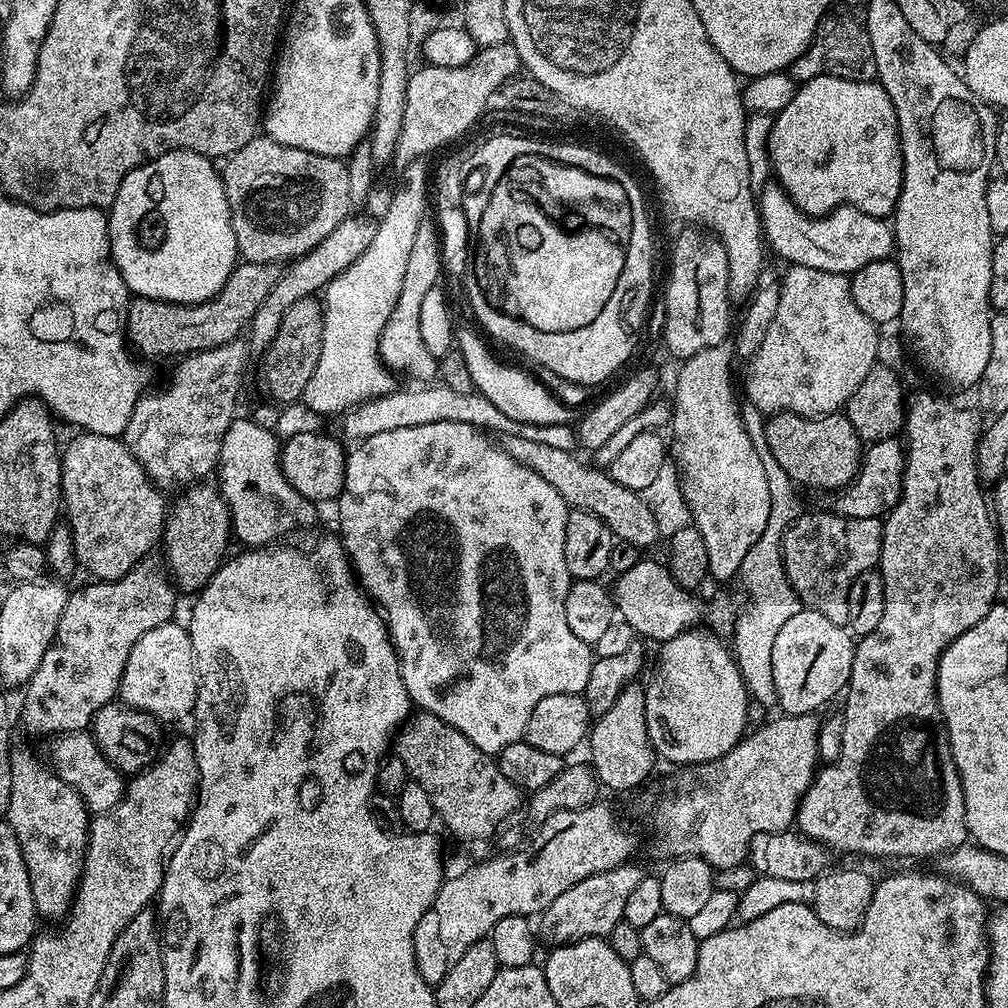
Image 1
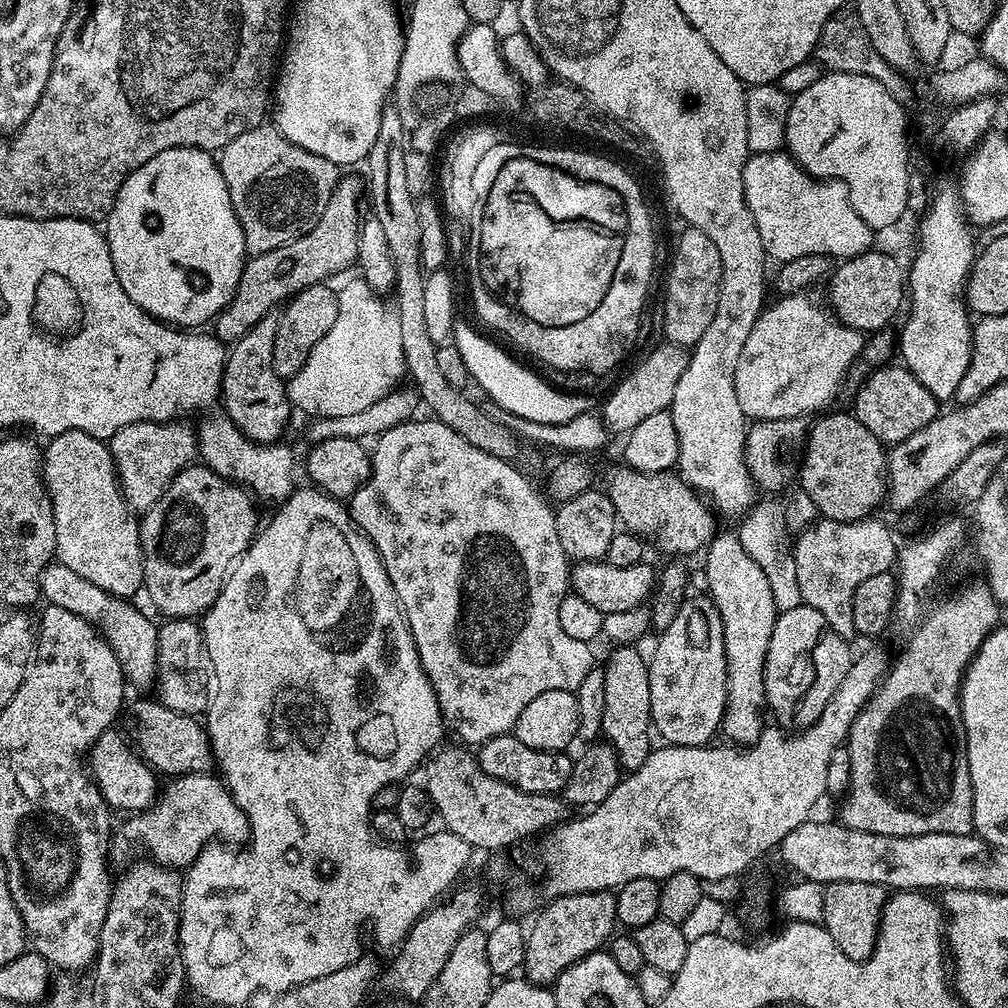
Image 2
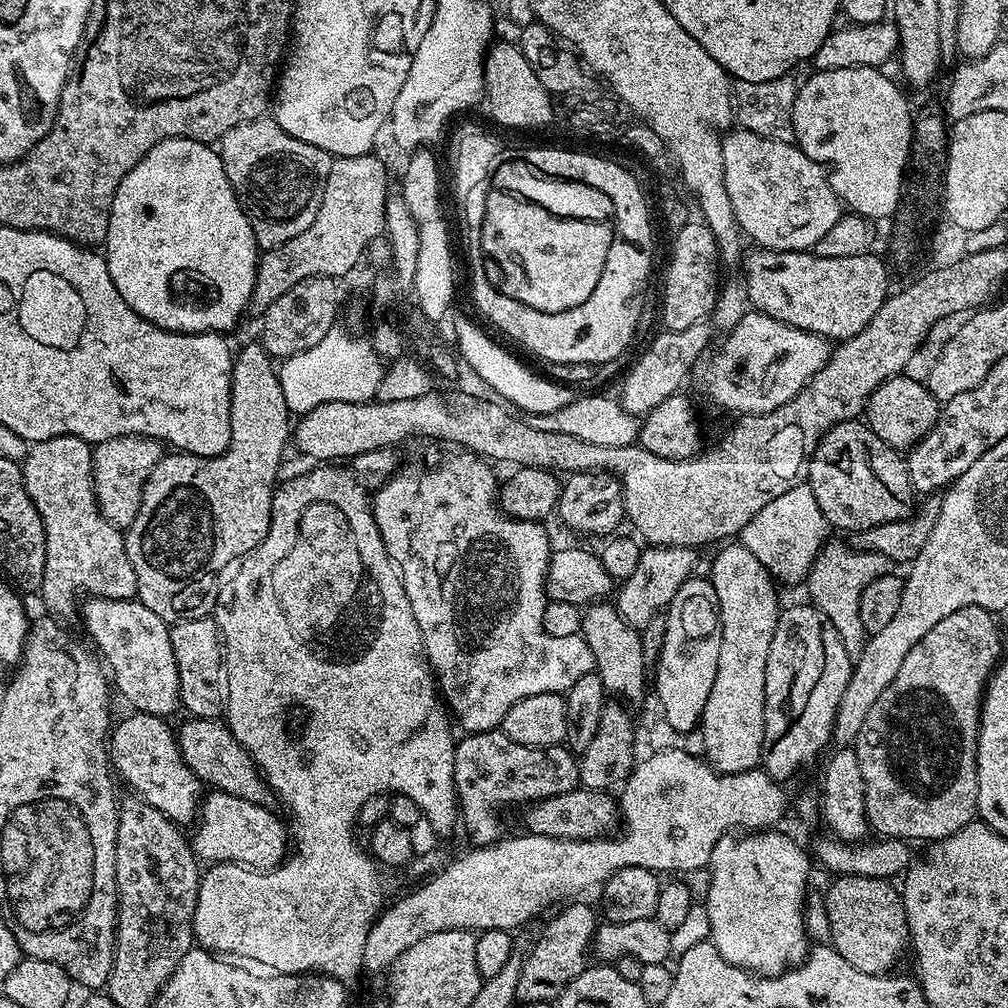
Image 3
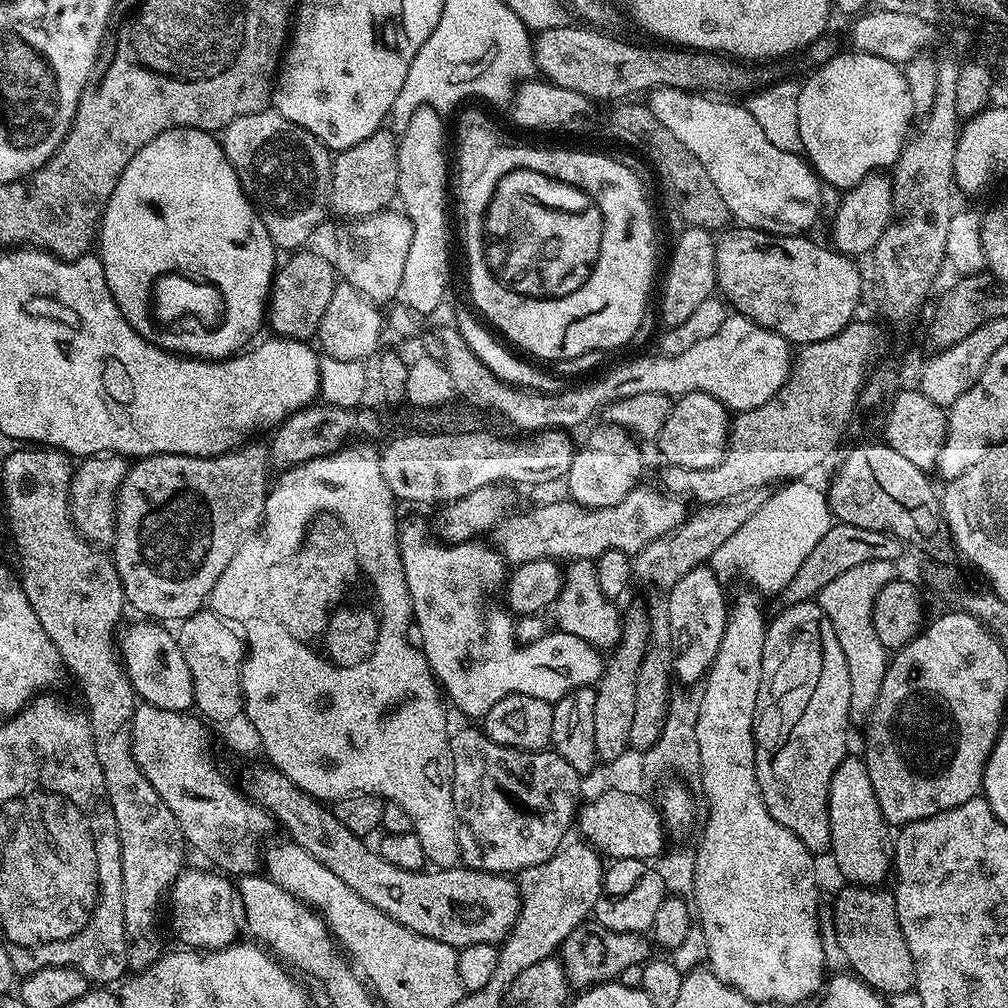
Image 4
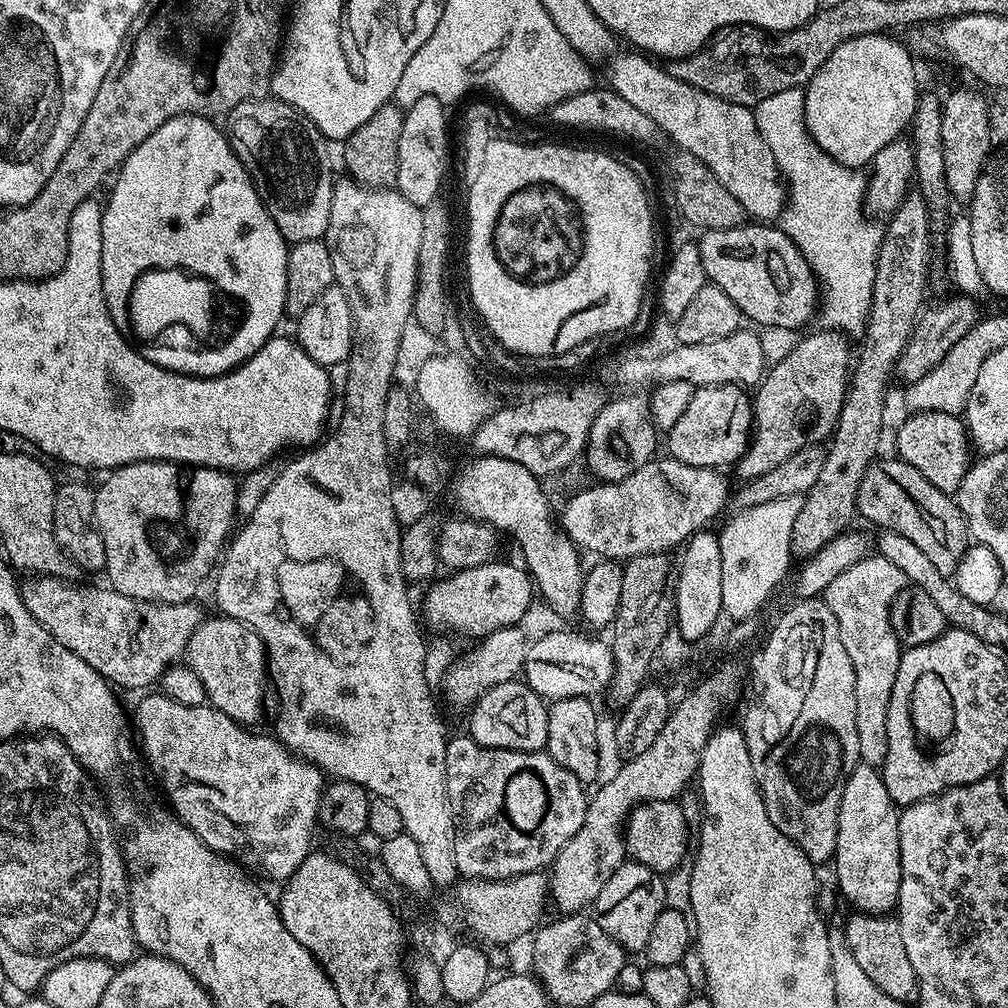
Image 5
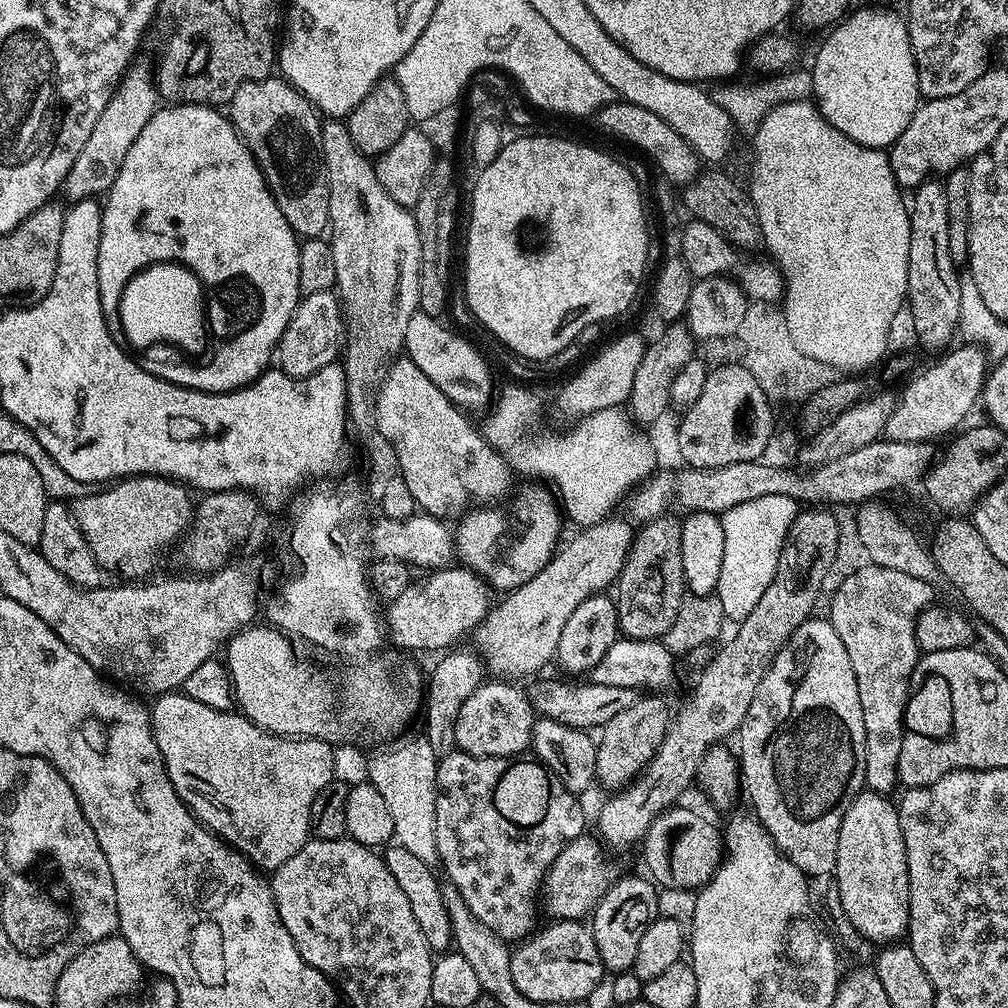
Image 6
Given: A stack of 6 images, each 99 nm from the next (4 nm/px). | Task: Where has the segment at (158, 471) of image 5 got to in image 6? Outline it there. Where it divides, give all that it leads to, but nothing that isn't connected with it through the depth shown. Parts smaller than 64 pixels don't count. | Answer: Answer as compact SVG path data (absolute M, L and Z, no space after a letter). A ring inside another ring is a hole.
M129 476L103 490L94 490L89 496L71 501L70 511L100 567L105 570L117 568L125 581L140 582L151 577L148 575L159 566L160 555L175 542L176 536L183 537L187 533L194 515L191 494L180 481L169 480L167 476Z

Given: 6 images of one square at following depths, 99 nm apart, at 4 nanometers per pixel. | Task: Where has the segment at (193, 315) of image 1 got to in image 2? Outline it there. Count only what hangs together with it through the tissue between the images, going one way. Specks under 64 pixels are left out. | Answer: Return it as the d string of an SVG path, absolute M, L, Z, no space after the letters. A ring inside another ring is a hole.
M341 175L314 230L286 246L278 246L278 250L245 259L244 269L231 302L216 315L214 334L224 341L225 345L231 346L258 322L262 322L262 318L273 315L302 289L331 281L331 276L353 267L356 264L362 223L360 199L363 201L365 196L366 184L361 177L359 180L356 176Z

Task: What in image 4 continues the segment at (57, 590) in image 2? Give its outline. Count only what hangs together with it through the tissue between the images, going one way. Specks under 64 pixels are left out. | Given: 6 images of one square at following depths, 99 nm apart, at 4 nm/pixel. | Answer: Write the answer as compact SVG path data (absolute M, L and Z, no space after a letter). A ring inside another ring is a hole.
M140 622L144 624L132 624L129 626L128 629L124 632L124 637L119 637L118 640L118 652L119 655L122 657L122 663L124 666L124 671L128 673L128 681L132 684L132 688L136 691L137 697L143 703L149 704L150 706L158 706L158 710L170 710L171 712L183 712L187 713L189 709L191 709L194 705L194 682L190 678L190 666L186 666L186 658L182 658L182 650L176 647L176 637L170 631L167 632L165 625L160 622Z

